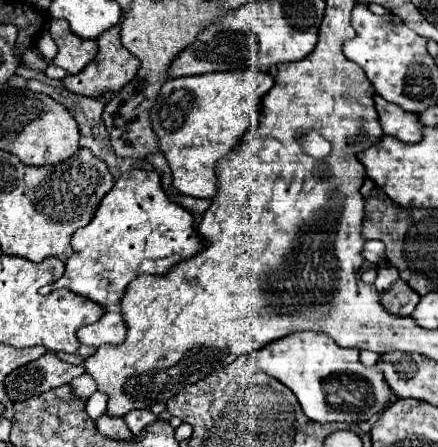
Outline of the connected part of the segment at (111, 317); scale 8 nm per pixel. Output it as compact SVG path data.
M106 310L102 314L100 320L96 320L94 324L82 326L76 336L80 340L80 344L86 346L102 346L102 344L120 344L124 340L124 320L122 314L116 310Z

